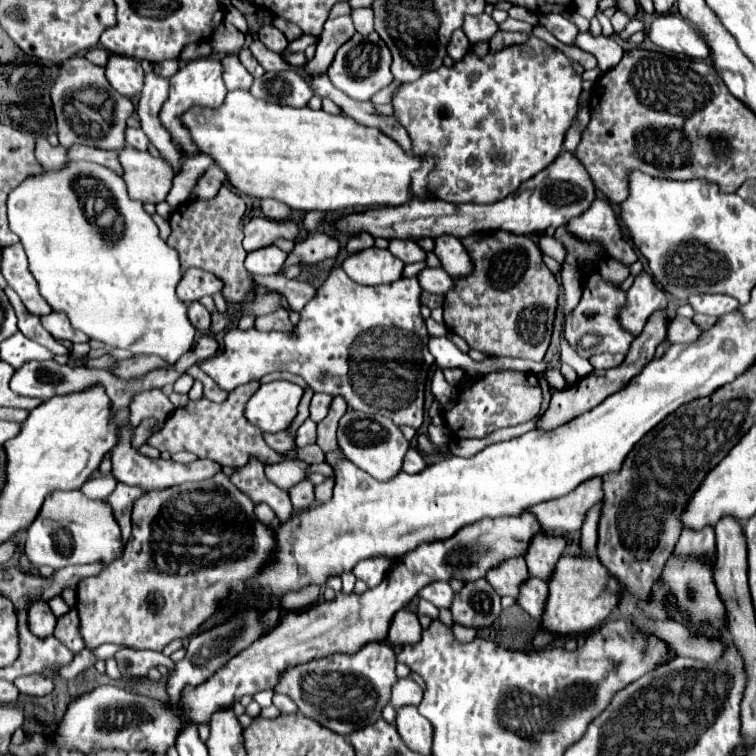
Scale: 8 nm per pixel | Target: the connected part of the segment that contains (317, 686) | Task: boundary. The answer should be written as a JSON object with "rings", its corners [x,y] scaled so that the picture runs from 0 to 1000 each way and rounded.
{"rings":[[[496,848],[480,853],[467,866],[443,864],[385,882],[374,890],[364,914],[382,919],[396,933],[396,940],[409,951],[417,951],[448,972],[459,972],[496,956],[496,951],[504,951],[504,938],[515,930],[522,901],[525,893],[520,856],[507,848]]]}

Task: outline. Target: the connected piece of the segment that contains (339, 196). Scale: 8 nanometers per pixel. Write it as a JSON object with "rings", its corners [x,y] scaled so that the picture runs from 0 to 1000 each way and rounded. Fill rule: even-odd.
{"rings":[[[306,120],[290,144],[250,144],[239,157],[250,168],[253,181],[263,192],[266,202],[276,205],[292,224],[298,224],[298,229],[303,234],[303,242],[308,242],[308,247],[316,255],[329,258],[329,261],[343,261],[343,263],[351,263],[351,261],[369,263],[380,274],[385,274],[390,279],[403,279],[403,282],[406,279],[454,279],[454,276],[464,276],[464,274],[475,274],[475,271],[478,274],[533,271],[533,269],[538,269],[544,263],[544,255],[541,255],[541,250],[544,250],[544,229],[549,224],[560,221],[560,216],[562,216],[562,208],[546,205],[546,202],[536,202],[522,187],[517,187],[517,181],[512,181],[501,171],[475,165],[470,157],[464,157],[459,152],[438,152],[438,149],[433,149],[427,144],[414,147],[409,142],[390,144],[390,142],[380,142],[380,139],[366,139],[366,136],[356,136],[356,134],[348,134],[348,131],[337,131],[329,120]],[[261,152],[269,152],[271,163],[263,163]]]}

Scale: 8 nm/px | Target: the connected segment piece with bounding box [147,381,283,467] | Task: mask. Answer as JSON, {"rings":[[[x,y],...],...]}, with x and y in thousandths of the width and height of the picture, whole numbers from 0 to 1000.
{"rings":[[[340,504],[319,509],[303,520],[298,533],[282,533],[276,528],[263,528],[261,533],[250,530],[245,538],[237,538],[218,557],[218,565],[213,570],[205,570],[194,586],[208,591],[210,597],[224,597],[224,599],[250,597],[258,599],[261,604],[274,604],[290,612],[292,618],[321,618],[332,604],[343,604],[351,612],[374,610],[366,597],[353,591],[345,570],[337,562],[327,560],[327,552],[321,549],[324,533],[340,517],[340,512],[343,512]]]}

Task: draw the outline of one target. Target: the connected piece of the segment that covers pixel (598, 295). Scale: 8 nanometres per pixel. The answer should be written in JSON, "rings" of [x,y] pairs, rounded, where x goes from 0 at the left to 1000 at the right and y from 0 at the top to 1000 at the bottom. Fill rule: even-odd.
{"rings":[[[792,364],[774,366],[774,382],[766,403],[750,417],[747,425],[747,448],[750,454],[774,475],[792,467],[829,467],[837,443],[832,443],[816,425],[819,406],[827,401],[827,388],[816,377],[800,374]]]}

